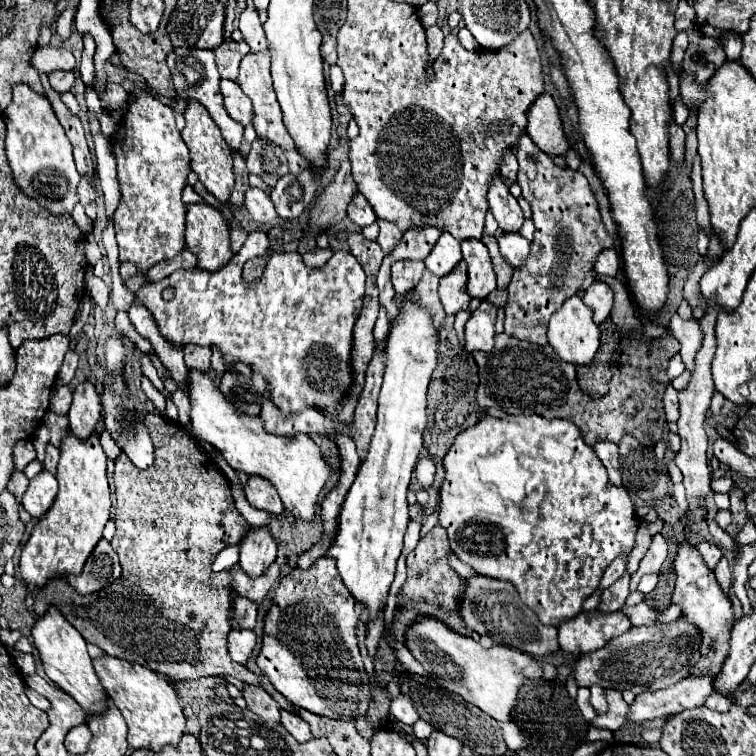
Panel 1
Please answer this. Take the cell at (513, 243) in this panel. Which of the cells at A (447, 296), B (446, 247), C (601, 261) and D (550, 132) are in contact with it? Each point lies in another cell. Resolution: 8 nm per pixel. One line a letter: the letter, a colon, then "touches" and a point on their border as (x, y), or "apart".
A: apart
B: apart
C: apart
D: apart

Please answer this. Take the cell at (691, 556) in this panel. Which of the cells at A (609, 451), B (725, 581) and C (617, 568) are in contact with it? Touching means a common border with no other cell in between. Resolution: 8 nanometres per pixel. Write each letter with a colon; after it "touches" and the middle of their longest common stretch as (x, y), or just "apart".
A: apart
B: touches (719, 584)
C: apart

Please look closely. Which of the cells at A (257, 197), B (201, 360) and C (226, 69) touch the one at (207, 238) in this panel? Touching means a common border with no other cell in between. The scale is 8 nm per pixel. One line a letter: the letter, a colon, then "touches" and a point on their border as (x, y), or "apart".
A: apart
B: apart
C: apart

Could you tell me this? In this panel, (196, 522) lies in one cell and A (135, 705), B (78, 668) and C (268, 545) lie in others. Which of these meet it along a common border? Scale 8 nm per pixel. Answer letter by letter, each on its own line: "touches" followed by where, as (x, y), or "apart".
A: touches (140, 664)
B: touches (66, 620)
C: touches (244, 534)

